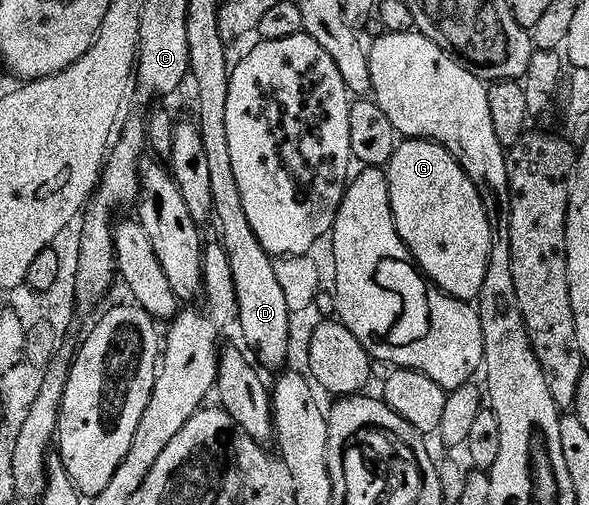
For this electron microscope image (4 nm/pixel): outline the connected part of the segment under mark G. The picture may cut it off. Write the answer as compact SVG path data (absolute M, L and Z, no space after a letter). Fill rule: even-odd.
M409 138L403 139L394 149L385 173L390 183L390 205L396 230L422 275L447 296L467 302L477 301L480 286L484 286L484 274L488 274L490 227L488 214L484 214L484 202L480 202L480 194L476 186L472 186L472 178L464 174L460 162L456 162L456 158L452 158L452 154L439 144Z

